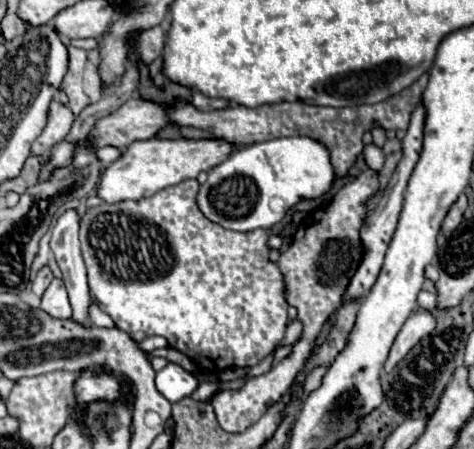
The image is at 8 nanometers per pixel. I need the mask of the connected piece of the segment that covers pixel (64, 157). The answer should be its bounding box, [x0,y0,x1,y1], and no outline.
[39,141,77,181]

